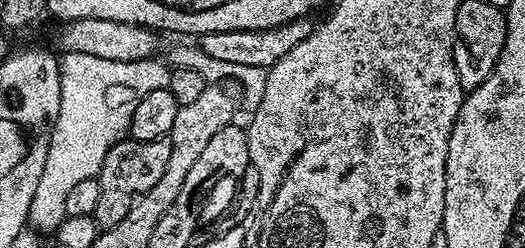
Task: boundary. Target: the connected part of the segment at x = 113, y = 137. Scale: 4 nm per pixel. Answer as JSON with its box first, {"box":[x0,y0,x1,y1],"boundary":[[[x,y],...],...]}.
{"box":[26,53,169,231],"boundary":[[[64,53],[60,61],[60,102],[58,115],[52,125],[52,133],[48,137],[48,154],[42,166],[42,175],[38,178],[38,187],[31,190],[30,200],[26,205],[26,221],[33,230],[55,231],[66,217],[66,195],[82,179],[99,178],[102,159],[106,159],[106,151],[129,136],[131,117],[150,91],[168,88],[169,66],[163,60],[156,61],[155,56],[137,61],[119,61],[118,59],[100,59],[98,55],[82,55],[81,53]]]}

